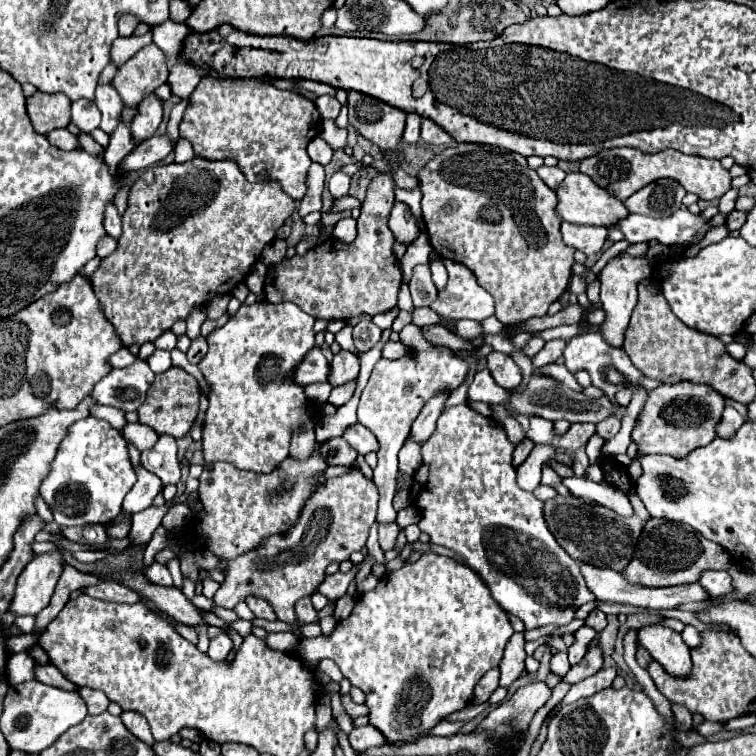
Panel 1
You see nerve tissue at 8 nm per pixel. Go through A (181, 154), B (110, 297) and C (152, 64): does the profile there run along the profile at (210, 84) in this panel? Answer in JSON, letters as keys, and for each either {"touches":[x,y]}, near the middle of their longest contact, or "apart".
{"A":{"touches":[190,143]},"B":{"touches":[245,175]},"C":"apart"}

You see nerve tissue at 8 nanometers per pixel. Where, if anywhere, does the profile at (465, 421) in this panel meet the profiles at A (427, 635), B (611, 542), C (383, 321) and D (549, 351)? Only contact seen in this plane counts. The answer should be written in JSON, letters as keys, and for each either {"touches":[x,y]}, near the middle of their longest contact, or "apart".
{"A":{"touches":[488,589]},"B":{"touches":[554,535]},"C":"apart","D":"apart"}

